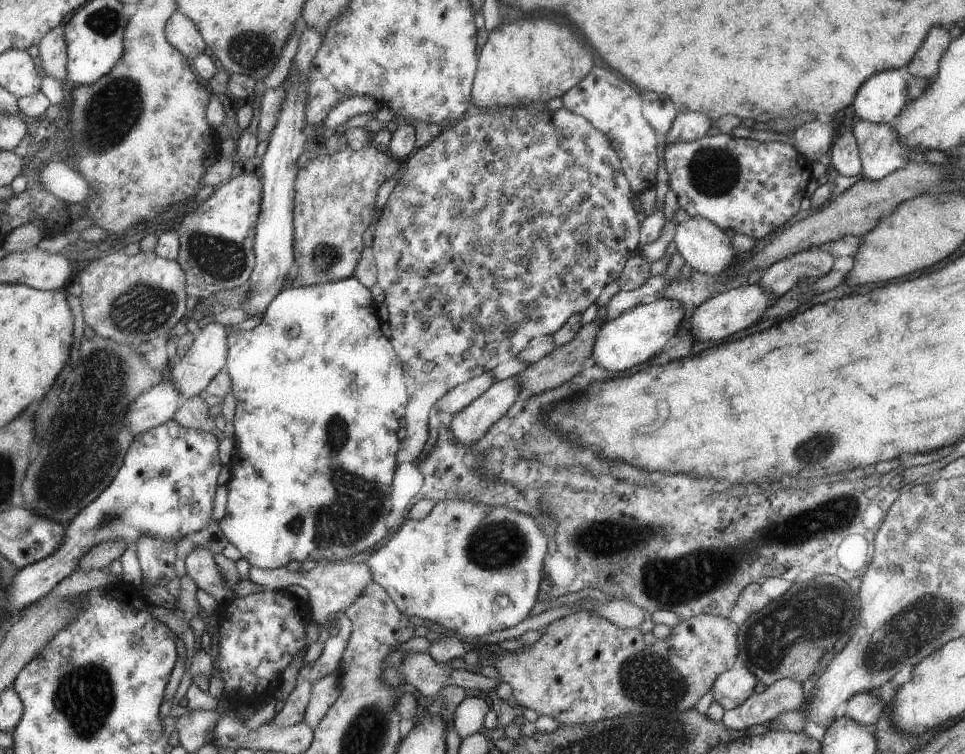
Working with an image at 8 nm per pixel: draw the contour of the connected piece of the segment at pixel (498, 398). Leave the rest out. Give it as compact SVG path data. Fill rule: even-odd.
M516 375L495 381L483 394L452 415L448 426L456 445L475 442L513 404L520 392Z

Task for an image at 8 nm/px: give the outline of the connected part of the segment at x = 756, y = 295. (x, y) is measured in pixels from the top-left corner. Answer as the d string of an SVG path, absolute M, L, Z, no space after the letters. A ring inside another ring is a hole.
M739 283L736 288L725 288L697 307L689 320L690 330L687 334L691 335L694 341L723 340L729 334L757 323L764 310L772 305L774 300L774 296L759 283L752 285Z

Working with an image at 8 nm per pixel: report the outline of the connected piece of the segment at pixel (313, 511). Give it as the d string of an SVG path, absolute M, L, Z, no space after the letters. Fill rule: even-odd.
M351 275L333 282L281 289L263 314L263 320L255 328L250 331L237 331L233 329L235 326L227 326L229 350L226 370L230 372L234 382L233 393L237 397L238 407L233 422L236 447L231 452L231 477L225 484L228 494L226 513L218 523L251 567L275 570L284 567L290 560L300 563L305 560L339 562L361 550L367 550L369 546L379 542L387 532L383 520L391 512L389 498L394 471L397 469L397 420L404 416L403 410L407 409L407 400L410 398L407 398L405 392L405 382L401 382L401 362L393 352L391 342L381 334L381 324L375 312L377 306L368 288Z

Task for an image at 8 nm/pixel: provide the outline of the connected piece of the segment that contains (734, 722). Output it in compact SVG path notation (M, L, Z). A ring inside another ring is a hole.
M779 679L773 685L766 686L763 692L753 692L739 706L724 711L720 721L728 729L746 730L753 724L768 723L788 710L801 712L805 702L800 682Z

